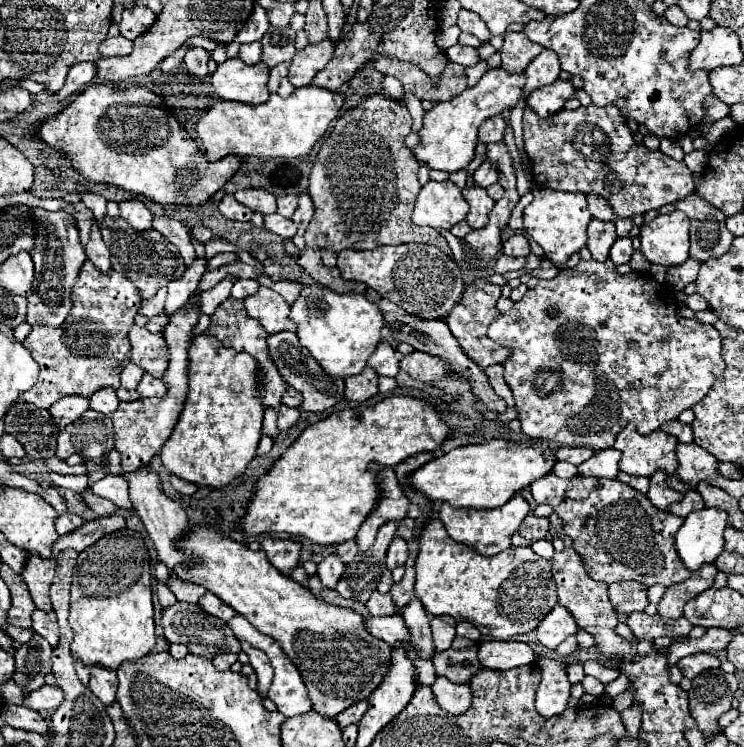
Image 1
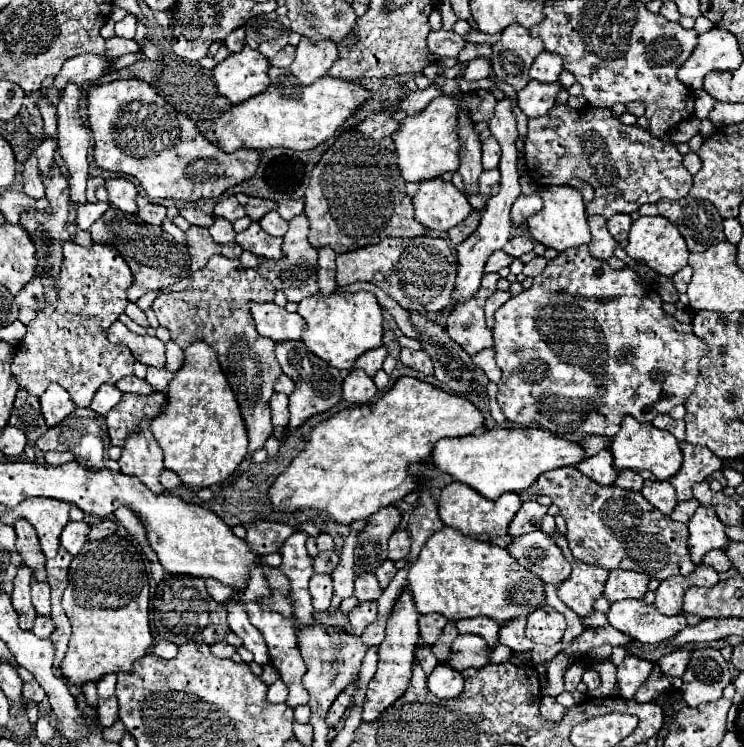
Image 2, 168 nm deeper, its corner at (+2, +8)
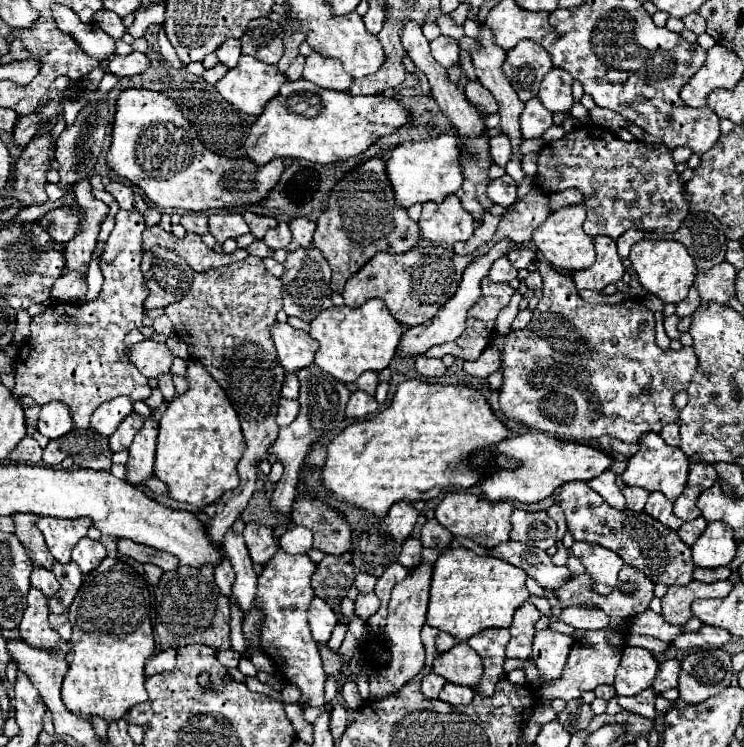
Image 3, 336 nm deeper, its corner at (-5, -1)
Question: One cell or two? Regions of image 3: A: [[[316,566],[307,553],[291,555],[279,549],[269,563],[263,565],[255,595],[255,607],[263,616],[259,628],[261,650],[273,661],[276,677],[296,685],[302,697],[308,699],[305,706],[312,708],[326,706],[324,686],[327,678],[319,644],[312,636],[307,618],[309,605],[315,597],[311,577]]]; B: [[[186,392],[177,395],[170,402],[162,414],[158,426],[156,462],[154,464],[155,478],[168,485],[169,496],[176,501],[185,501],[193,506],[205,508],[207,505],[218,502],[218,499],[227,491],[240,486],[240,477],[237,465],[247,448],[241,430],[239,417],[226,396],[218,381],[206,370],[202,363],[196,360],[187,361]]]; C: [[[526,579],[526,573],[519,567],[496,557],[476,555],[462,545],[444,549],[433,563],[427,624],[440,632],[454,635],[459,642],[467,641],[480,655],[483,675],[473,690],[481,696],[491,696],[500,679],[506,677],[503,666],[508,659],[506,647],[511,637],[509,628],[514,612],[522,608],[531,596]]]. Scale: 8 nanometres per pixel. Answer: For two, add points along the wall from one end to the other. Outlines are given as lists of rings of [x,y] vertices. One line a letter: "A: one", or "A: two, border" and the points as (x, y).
A: one
B: one
C: two, border (508, 628), (485, 628), (466, 640)

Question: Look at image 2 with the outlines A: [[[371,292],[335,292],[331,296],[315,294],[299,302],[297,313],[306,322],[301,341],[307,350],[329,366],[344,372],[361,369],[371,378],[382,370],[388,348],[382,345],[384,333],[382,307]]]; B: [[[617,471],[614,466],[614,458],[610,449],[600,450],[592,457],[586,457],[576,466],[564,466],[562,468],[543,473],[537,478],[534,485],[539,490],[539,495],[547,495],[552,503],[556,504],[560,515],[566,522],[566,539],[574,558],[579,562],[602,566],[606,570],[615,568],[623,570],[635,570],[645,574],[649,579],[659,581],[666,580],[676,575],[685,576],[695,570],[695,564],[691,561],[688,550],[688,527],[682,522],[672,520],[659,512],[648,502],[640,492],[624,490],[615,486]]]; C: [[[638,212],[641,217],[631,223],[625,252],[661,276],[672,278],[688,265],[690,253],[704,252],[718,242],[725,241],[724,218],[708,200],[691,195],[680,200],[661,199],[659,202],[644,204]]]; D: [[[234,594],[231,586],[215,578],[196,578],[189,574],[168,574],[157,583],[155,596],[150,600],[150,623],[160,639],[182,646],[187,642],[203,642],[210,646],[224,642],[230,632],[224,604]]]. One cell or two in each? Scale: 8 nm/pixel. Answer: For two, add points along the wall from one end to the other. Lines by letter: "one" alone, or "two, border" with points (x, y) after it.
A: two, border (381, 345), (365, 351), (354, 362), (354, 368)
B: two, border (576, 466), (580, 472), (593, 481), (601, 485), (613, 485)
C: two, border (641, 216), (665, 216), (678, 230), (690, 252)
D: two, border (205, 579), (207, 592), (223, 605)

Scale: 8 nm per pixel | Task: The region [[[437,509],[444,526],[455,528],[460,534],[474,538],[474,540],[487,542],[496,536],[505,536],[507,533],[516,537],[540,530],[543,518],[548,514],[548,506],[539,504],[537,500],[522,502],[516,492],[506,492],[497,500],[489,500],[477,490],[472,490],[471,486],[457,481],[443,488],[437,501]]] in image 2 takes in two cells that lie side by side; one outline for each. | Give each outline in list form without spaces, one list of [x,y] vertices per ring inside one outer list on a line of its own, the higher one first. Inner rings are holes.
[[[453,481],[443,488],[437,501],[437,509],[444,526],[455,528],[460,534],[474,540],[490,542],[496,536],[505,536],[508,533],[509,524],[514,514],[521,508],[521,504],[522,499],[516,492],[506,492],[497,500],[489,500],[477,490],[472,490],[471,486]]]
[[[537,500],[522,502],[521,508],[514,514],[514,518],[509,524],[510,536],[523,536],[523,534],[534,532],[534,530],[540,530],[543,518],[548,514],[547,509],[548,506],[539,504]]]

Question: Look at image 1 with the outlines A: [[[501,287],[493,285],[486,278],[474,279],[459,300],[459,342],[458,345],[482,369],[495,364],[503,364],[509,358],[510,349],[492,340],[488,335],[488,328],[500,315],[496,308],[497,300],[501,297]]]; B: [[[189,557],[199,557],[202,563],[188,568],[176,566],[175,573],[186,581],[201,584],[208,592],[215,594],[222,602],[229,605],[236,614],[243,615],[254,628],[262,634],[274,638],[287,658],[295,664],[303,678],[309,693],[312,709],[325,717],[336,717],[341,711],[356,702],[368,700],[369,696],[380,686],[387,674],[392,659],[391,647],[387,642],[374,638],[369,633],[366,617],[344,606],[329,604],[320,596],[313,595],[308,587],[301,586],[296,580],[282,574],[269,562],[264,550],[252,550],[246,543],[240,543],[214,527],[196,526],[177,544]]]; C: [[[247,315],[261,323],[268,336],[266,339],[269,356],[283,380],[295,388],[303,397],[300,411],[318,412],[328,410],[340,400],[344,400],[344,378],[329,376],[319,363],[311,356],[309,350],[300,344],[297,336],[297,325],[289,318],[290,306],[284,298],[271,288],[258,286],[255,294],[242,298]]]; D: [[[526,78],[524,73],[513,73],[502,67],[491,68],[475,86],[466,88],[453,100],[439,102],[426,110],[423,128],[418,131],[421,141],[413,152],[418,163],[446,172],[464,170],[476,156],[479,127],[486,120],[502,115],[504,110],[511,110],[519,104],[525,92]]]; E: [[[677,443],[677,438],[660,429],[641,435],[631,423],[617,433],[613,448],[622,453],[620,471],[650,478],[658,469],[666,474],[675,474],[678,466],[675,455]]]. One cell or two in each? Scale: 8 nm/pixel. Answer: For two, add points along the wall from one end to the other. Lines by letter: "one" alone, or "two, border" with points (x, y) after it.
A: one
B: one
C: two, border (295, 332), (285, 329), (268, 335)
D: one
E: one

